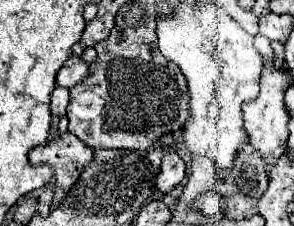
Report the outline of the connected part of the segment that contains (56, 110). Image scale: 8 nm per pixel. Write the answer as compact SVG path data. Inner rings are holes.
M57 86L57 88L51 92L51 114L53 114L55 118L65 116L67 104L69 104L69 88Z

